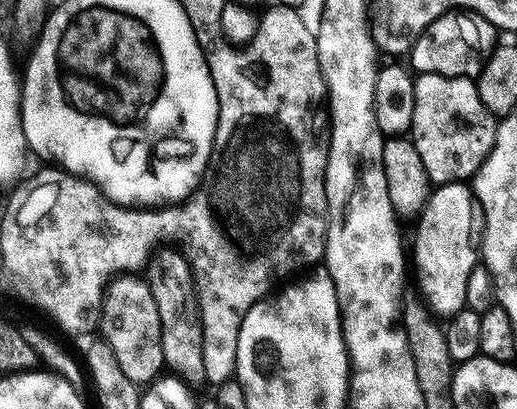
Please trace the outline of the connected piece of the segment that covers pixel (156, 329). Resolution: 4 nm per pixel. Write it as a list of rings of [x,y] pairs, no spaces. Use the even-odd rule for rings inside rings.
[[[119,274],[106,286],[106,295],[102,298],[102,312],[98,316],[96,325],[97,331],[100,330],[101,339],[105,340],[106,345],[112,350],[116,358],[116,363],[120,365],[120,370],[124,370],[124,378],[128,382],[139,386],[149,385],[158,379],[163,371],[162,363],[162,323],[158,313],[158,303],[152,298],[149,283],[145,279],[137,280],[129,274]]]

